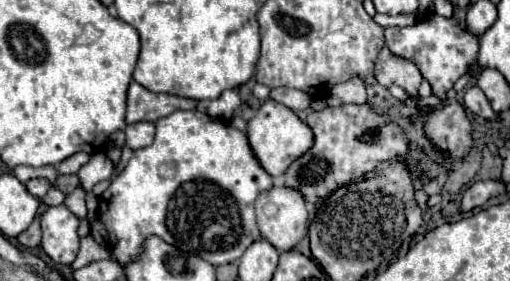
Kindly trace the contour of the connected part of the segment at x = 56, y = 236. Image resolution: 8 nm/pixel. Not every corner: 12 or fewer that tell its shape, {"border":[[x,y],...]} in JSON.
{"border":[[65,204],[43,214],[43,250],[71,264],[79,220]]}

